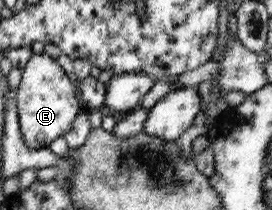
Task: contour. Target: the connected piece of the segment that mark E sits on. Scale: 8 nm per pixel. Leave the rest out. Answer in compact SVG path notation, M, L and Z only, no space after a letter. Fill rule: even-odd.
M44 53L33 54L28 59L28 63L23 67L16 100L22 137L30 151L45 150L48 143L52 143L56 137L68 133L75 117L84 110L76 99L76 91L77 87L70 82L58 60Z

